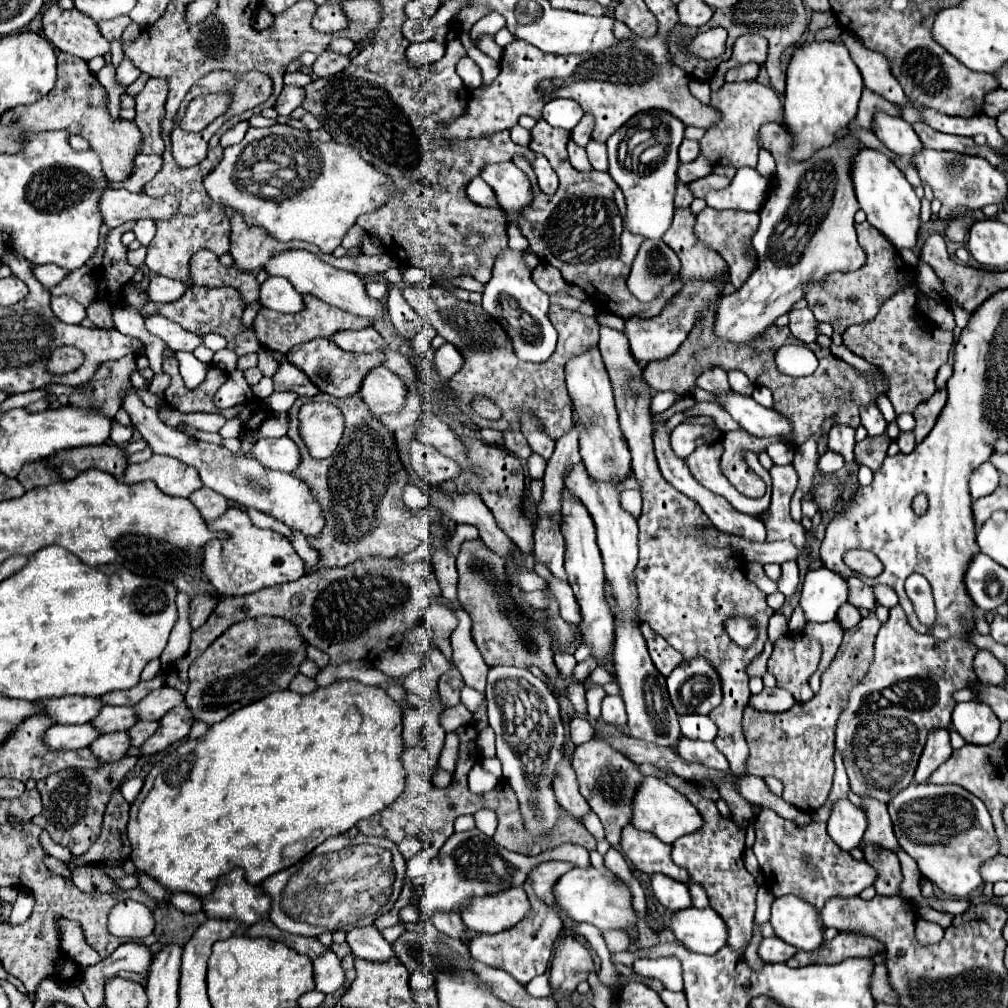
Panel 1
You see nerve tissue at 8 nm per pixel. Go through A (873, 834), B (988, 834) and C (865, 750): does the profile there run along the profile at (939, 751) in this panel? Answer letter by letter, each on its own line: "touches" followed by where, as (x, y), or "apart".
A: apart
B: touches (920, 783)
C: touches (924, 748)

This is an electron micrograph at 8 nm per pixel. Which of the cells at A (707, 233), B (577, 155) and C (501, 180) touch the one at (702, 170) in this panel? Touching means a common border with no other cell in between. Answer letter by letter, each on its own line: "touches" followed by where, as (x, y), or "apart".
A: apart
B: apart
C: apart

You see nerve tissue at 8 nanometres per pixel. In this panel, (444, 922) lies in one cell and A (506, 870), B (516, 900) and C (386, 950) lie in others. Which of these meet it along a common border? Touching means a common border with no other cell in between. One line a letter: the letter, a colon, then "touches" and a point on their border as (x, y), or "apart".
A: touches (440, 910)
B: touches (461, 918)
C: apart

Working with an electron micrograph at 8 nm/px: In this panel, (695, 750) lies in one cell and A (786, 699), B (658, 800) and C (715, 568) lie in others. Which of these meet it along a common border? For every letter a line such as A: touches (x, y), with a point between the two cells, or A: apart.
A: apart
B: apart
C: touches (722, 753)

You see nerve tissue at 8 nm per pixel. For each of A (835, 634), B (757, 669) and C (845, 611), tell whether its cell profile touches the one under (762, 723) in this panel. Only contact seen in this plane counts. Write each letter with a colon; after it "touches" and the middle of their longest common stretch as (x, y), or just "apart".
A: touches (830, 663)
B: apart
C: touches (854, 626)

